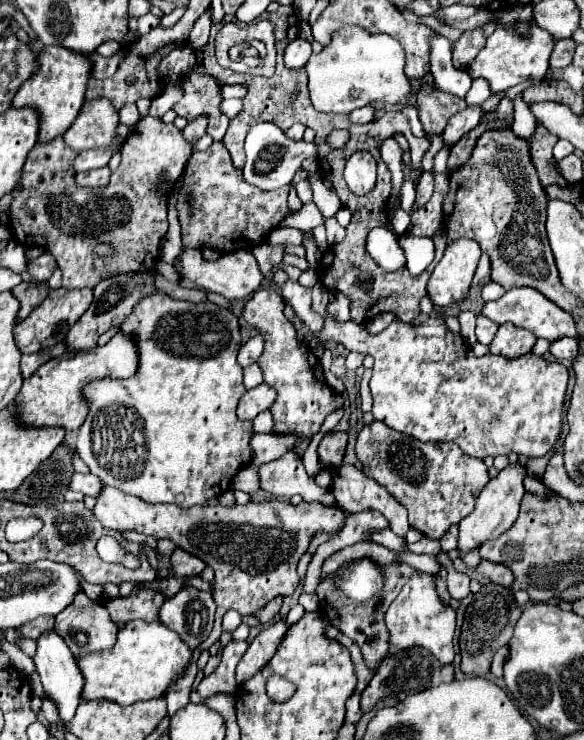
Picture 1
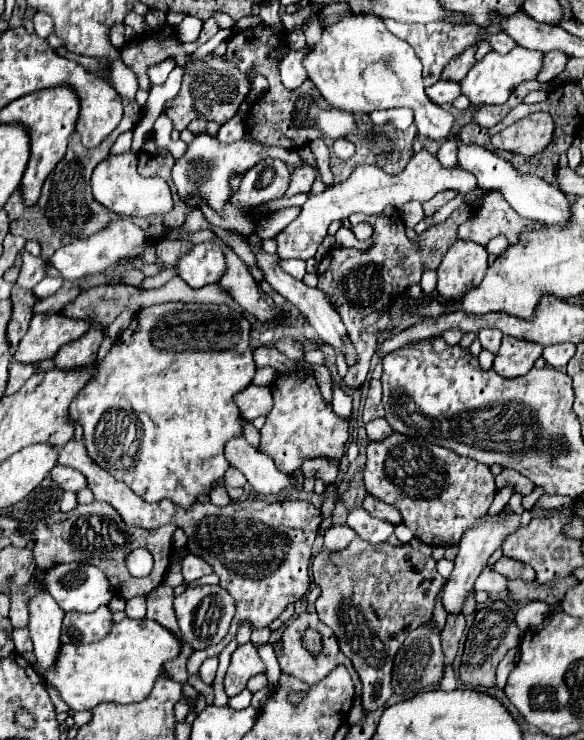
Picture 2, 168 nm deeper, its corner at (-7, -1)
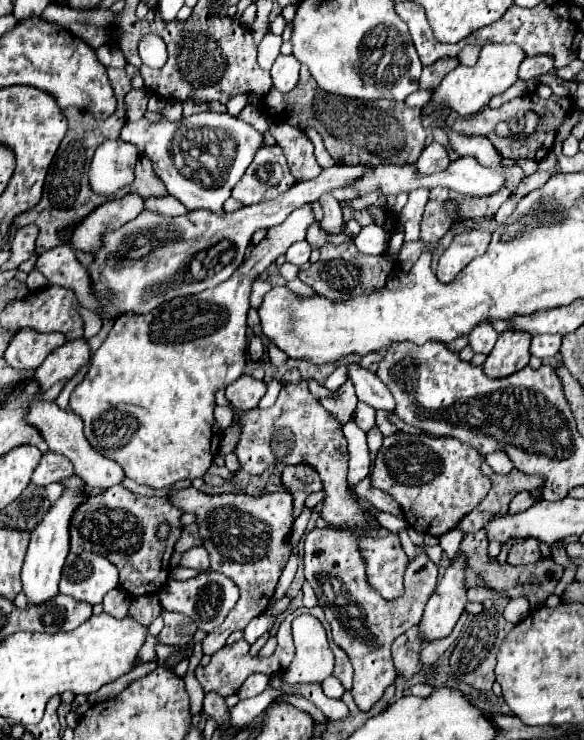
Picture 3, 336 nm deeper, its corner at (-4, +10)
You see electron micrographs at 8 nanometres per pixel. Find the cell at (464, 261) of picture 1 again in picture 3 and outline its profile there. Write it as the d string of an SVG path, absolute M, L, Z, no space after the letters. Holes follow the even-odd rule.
M470 230L470 232L458 234L440 256L440 262L436 268L438 280L444 284L452 282L460 270L464 270L474 258L486 252L490 238L492 238L490 230Z

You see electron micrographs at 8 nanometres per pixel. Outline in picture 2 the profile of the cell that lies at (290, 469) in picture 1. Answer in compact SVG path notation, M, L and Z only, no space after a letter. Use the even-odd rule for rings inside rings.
M235 437L225 445L225 457L247 477L249 485L259 495L279 495L297 483L295 473L279 471L269 455L251 447L243 437Z

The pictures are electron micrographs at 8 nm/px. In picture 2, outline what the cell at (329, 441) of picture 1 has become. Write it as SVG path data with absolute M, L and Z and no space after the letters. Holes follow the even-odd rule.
M307 459L301 467L301 473L305 479L309 477L321 477L325 485L333 483L339 473L339 463L331 463L331 459Z

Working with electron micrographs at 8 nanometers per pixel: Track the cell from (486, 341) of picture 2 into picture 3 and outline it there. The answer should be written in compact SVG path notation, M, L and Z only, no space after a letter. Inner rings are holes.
M482 324L482 326L474 328L468 336L468 344L470 344L472 352L484 354L484 356L488 356L492 352L496 340L498 340L498 332L490 324Z

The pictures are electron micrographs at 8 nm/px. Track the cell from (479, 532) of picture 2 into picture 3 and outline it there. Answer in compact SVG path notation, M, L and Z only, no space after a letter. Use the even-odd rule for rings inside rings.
M460 556L448 566L436 592L430 596L424 608L424 616L418 624L422 640L434 642L446 638L454 630L460 614L466 608L464 568L464 556Z

